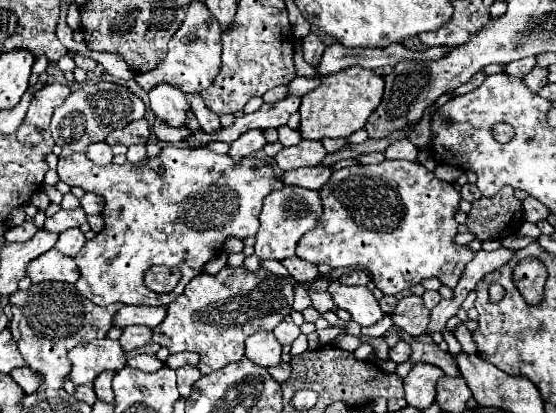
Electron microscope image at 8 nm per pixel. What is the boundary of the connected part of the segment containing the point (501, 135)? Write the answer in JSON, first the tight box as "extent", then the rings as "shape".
{"extent":[493,123,515,141],"shape":[[[499,123],[499,125],[495,125],[493,127],[493,137],[497,139],[497,141],[509,141],[511,137],[515,135],[515,131],[511,129],[511,125],[507,125],[507,123]]]}

